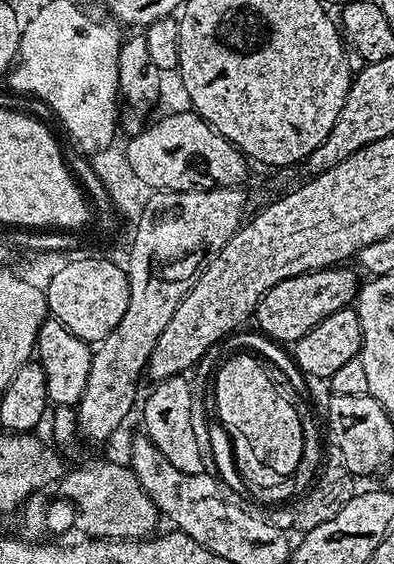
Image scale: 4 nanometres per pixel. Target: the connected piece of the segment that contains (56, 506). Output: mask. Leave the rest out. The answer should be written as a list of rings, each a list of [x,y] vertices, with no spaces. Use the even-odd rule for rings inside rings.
[[[90,464],[87,468],[63,471],[57,480],[45,484],[26,499],[17,513],[17,535],[23,540],[42,542],[47,537],[65,537],[62,536],[65,532],[75,528],[82,532],[78,534],[103,540],[149,537],[160,521],[160,513],[144,486],[140,486],[133,468],[122,464]]]

